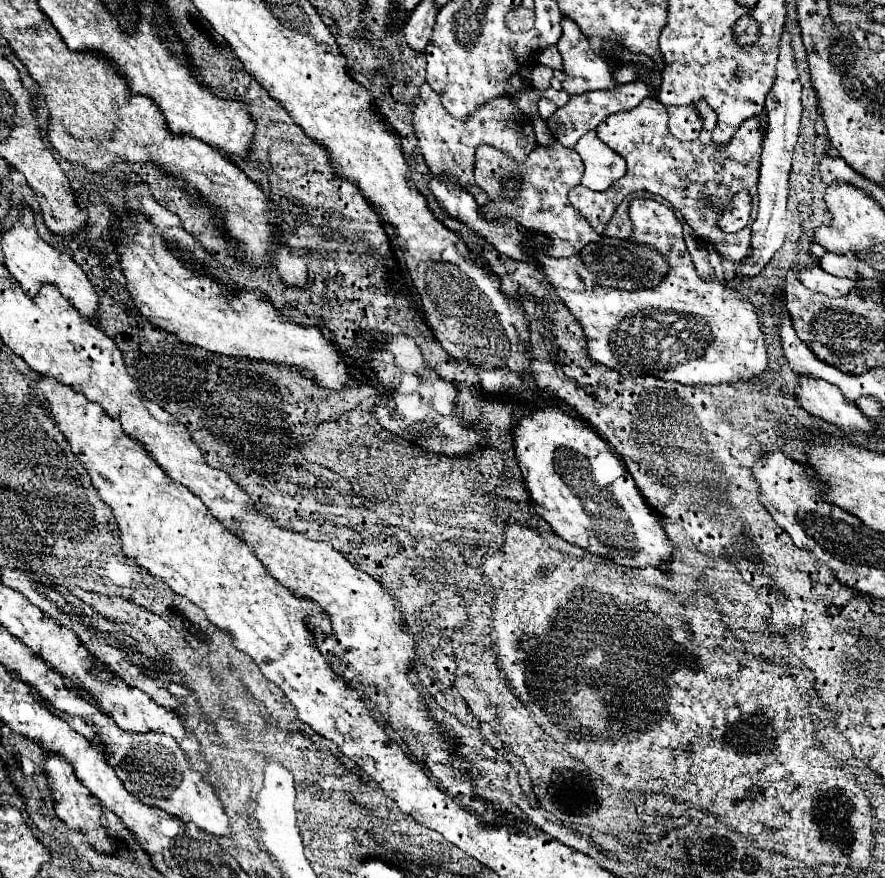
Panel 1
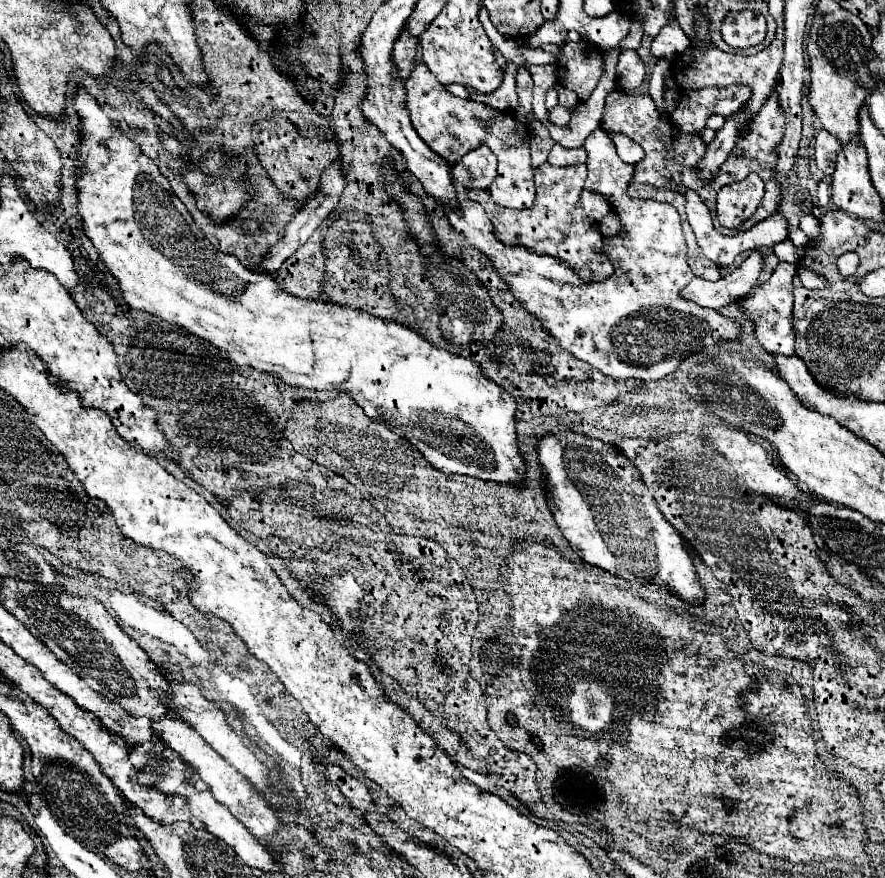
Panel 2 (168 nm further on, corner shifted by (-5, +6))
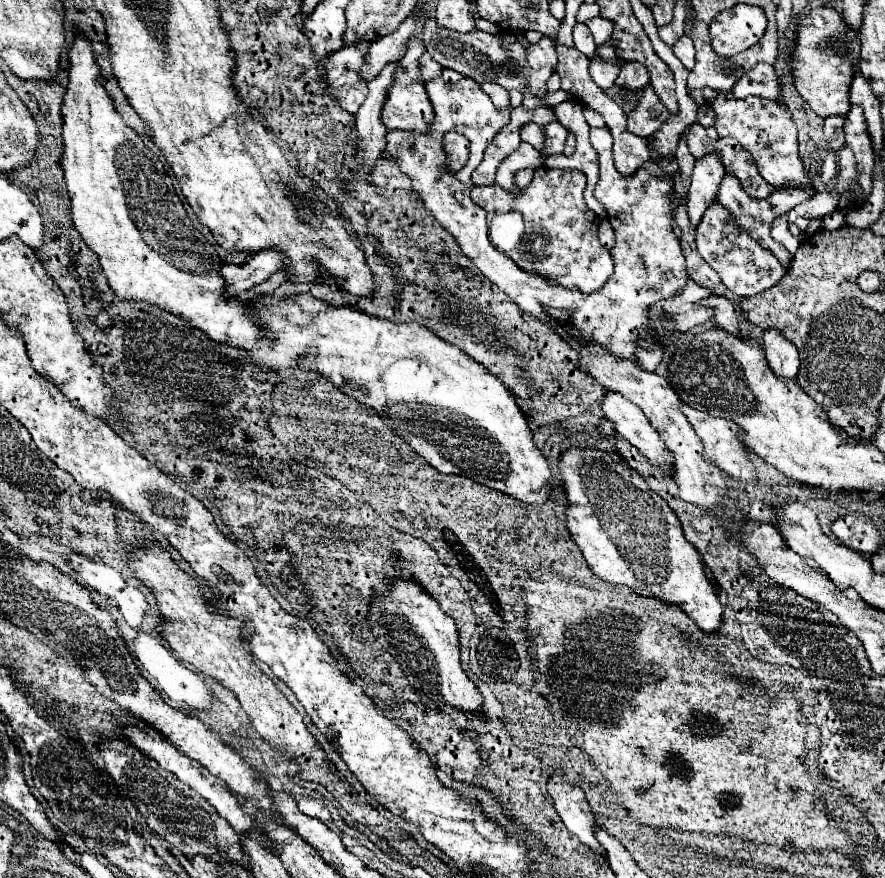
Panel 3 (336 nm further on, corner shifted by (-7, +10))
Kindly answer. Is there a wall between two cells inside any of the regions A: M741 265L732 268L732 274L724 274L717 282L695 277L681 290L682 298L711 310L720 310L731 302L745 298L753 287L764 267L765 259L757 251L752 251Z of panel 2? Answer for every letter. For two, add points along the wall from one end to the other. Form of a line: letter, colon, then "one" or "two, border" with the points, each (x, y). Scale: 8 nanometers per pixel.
A: one

